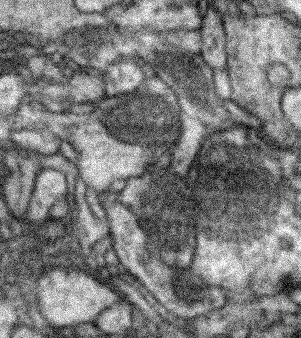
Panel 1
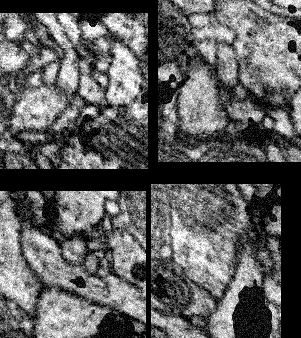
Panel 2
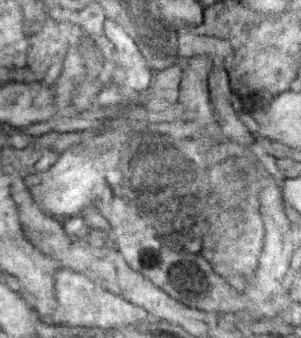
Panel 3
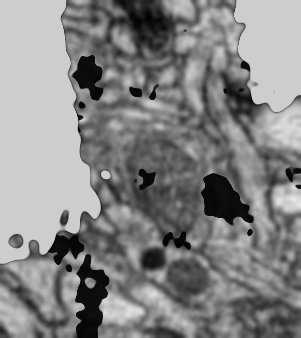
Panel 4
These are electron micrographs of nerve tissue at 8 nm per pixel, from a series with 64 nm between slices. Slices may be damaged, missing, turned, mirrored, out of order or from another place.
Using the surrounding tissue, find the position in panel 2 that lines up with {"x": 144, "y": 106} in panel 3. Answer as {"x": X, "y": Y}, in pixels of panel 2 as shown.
{"x": 127, "y": 123}

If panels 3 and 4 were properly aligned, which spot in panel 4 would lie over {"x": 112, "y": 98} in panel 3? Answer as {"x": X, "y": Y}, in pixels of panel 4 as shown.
{"x": 109, "y": 98}

